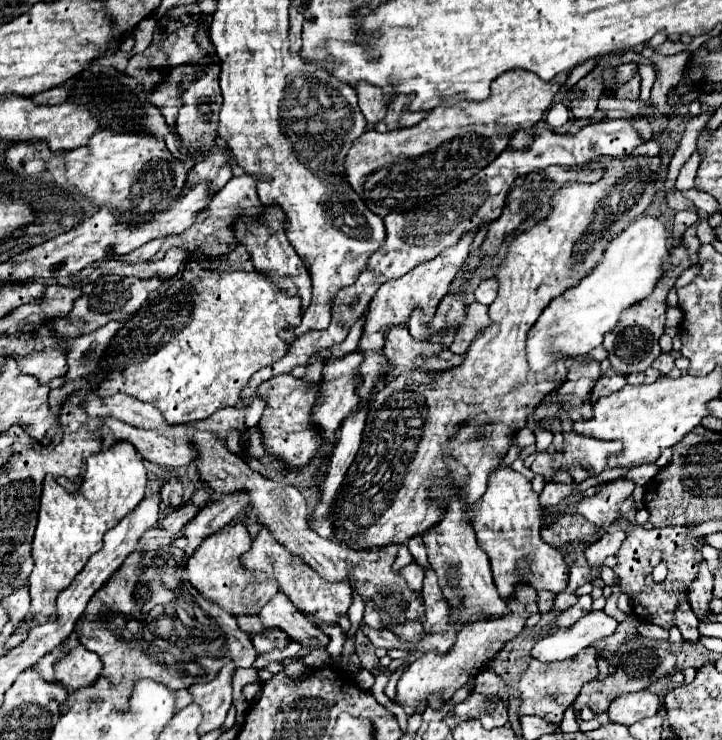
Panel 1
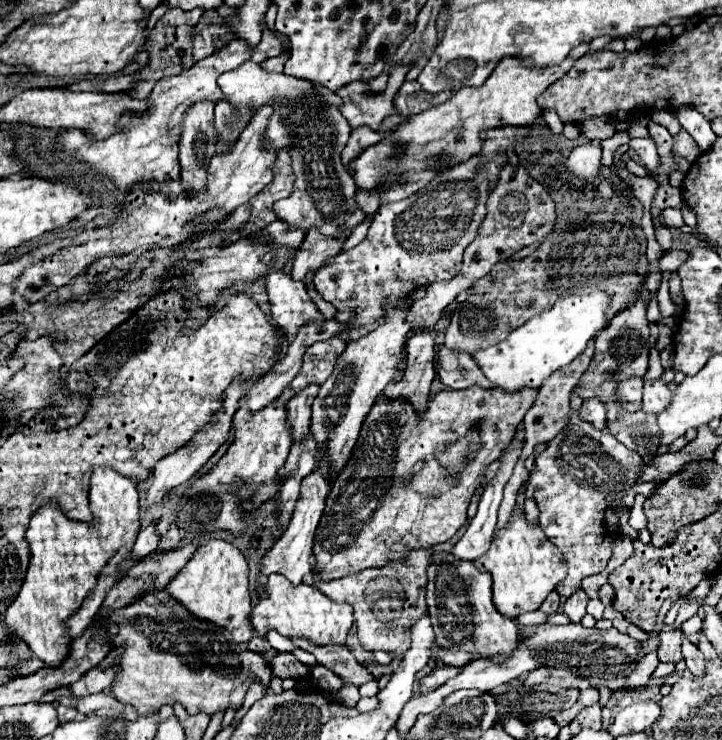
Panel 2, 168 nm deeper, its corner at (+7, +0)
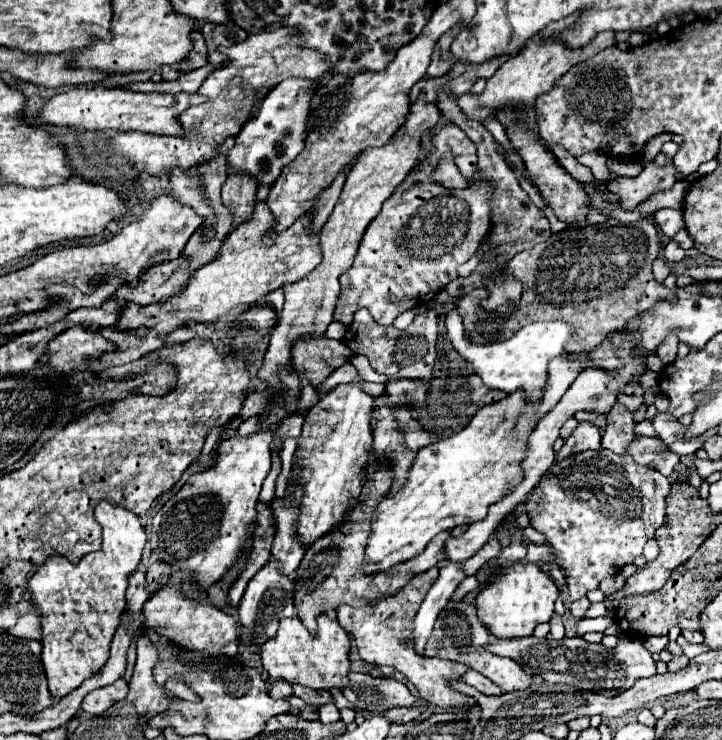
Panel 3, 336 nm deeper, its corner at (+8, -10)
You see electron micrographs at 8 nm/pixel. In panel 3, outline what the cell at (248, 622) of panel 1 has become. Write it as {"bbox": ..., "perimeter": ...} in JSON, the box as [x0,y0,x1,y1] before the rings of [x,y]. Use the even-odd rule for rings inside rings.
{"bbox":[270,679,292,699],"perimeter":[[[278,679],[278,681],[270,683],[270,695],[272,695],[274,699],[288,697],[288,695],[292,695],[292,687],[290,687],[290,683],[288,683],[288,681],[284,681],[284,679]]]}

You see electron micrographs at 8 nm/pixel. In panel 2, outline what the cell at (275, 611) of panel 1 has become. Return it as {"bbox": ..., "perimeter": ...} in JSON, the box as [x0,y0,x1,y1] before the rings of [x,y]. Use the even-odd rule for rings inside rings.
{"bbox":[293,639,373,687],"perimeter":[[[293,639],[293,643],[299,645],[301,649],[309,651],[309,653],[313,653],[323,667],[331,669],[331,671],[333,671],[335,675],[339,675],[345,683],[351,683],[351,685],[361,687],[363,683],[367,683],[367,681],[373,679],[373,675],[371,675],[361,663],[355,661],[355,657],[351,655],[351,651],[349,651],[345,645],[343,645],[343,647],[339,647],[339,645],[315,647],[315,645],[313,645],[313,647],[311,647],[311,645],[307,645],[305,641],[299,641],[299,639]]]}

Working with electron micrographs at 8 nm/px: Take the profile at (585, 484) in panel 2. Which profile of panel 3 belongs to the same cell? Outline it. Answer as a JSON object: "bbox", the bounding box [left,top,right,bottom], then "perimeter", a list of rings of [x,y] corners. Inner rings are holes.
{"bbox":[526,451,670,601],"perimeter":[[[582,451],[556,461],[530,493],[526,509],[536,531],[544,533],[546,543],[556,553],[556,563],[566,573],[568,593],[572,601],[596,589],[602,579],[616,575],[626,563],[642,555],[642,549],[654,531],[664,523],[664,499],[670,493],[670,479],[650,467],[636,465],[630,455],[614,455],[612,451]]]}

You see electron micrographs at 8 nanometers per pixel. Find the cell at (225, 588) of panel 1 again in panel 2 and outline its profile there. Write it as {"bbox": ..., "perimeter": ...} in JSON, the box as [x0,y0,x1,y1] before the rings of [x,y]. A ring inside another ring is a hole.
{"bbox":[165,539,255,643],"perimeter":[[[215,539],[201,545],[195,555],[187,561],[187,565],[167,583],[165,591],[179,601],[193,617],[201,621],[209,621],[217,627],[223,627],[233,633],[237,643],[247,643],[255,631],[251,625],[251,597],[249,597],[249,583],[247,583],[247,561],[227,541]]]}

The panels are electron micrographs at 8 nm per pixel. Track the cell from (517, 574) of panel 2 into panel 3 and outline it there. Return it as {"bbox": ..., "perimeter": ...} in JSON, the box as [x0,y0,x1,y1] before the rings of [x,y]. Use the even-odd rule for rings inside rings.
{"bbox":[478,561,558,637],"perimeter":[[[516,561],[498,569],[478,591],[478,617],[496,637],[524,637],[532,635],[538,623],[544,623],[554,613],[558,587],[554,579],[536,563]]]}

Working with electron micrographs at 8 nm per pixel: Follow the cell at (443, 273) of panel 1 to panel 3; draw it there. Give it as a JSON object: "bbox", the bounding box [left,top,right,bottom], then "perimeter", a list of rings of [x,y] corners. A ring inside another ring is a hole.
{"bbox":[290,379,374,545],"perimeter":[[[362,379],[336,385],[328,391],[312,409],[308,409],[302,435],[298,437],[298,451],[294,457],[296,467],[292,469],[290,481],[300,483],[304,487],[300,521],[298,521],[298,537],[304,545],[314,543],[318,537],[328,533],[334,525],[344,519],[344,513],[358,503],[358,495],[364,481],[364,465],[368,463],[368,451],[372,445],[372,411],[374,411],[374,397],[362,389]]]}

